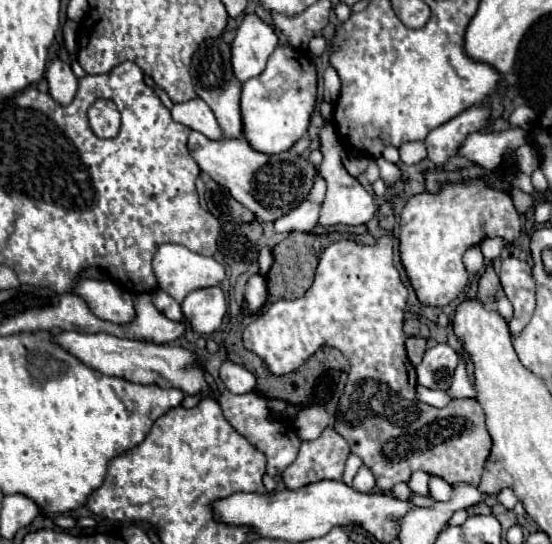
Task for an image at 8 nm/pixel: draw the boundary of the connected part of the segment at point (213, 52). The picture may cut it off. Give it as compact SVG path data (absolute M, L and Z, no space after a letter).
M222 38L204 40L192 58L190 76L196 88L196 94L212 108L222 136L226 138L242 138L242 116L240 116L240 82L234 78L232 62L230 62L230 46Z

